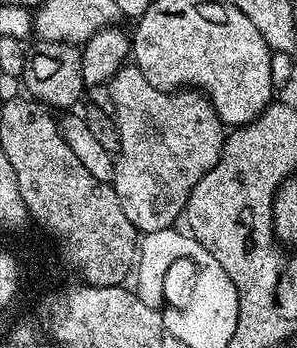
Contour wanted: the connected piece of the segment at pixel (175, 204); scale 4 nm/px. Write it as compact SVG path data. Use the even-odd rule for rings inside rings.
M132 63L122 65L120 71L107 83L108 89L110 101L108 104L111 106L113 120L117 122L119 143L121 144L119 160L116 162L116 169L111 182L115 195L119 195L119 207L123 207L123 215L127 215L127 219L131 219L131 223L137 228L138 234L144 235L164 229L172 229L178 224L176 221L182 220L185 204L195 187L195 183L199 183L199 179L203 179L203 175L207 175L207 171L211 171L215 167L215 163L219 163L219 155L223 151L223 143L227 136L226 126L221 124L215 107L204 93L200 91L166 91L151 87L151 83L147 83L147 79L143 79L143 71L139 71L139 67Z

